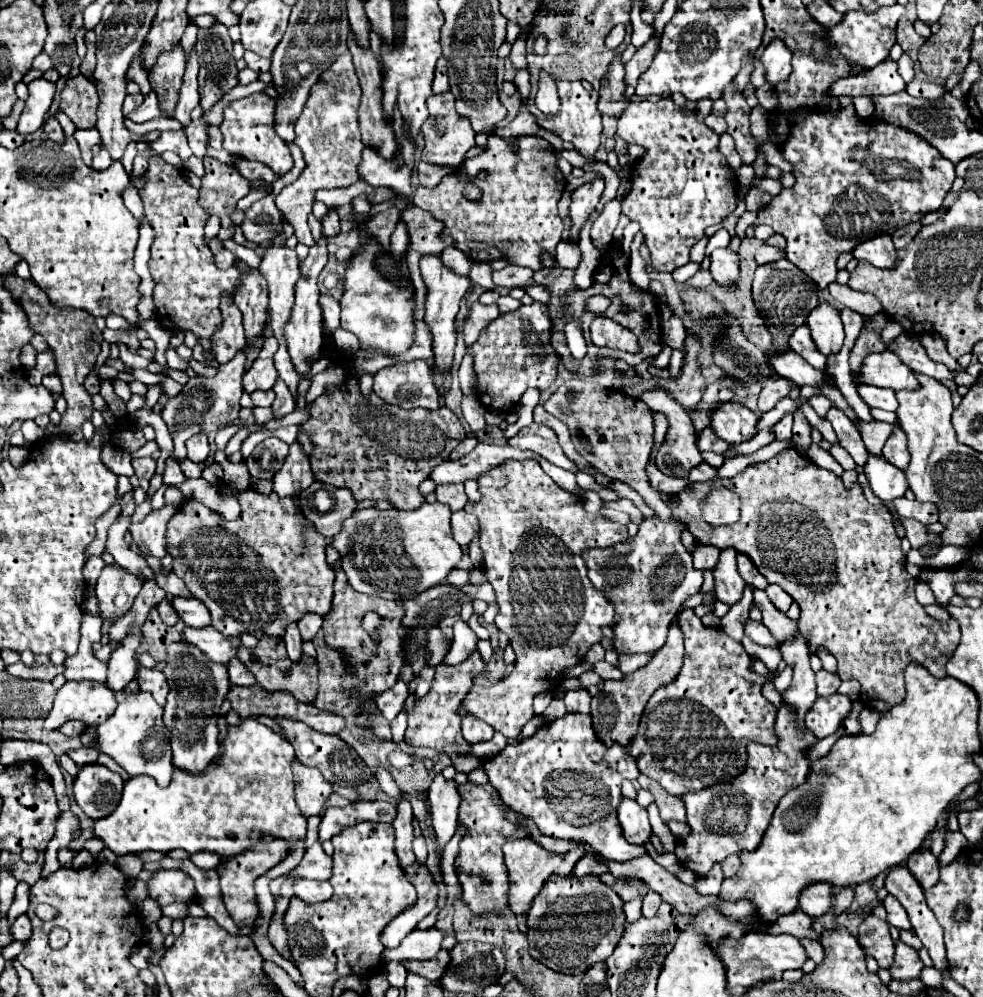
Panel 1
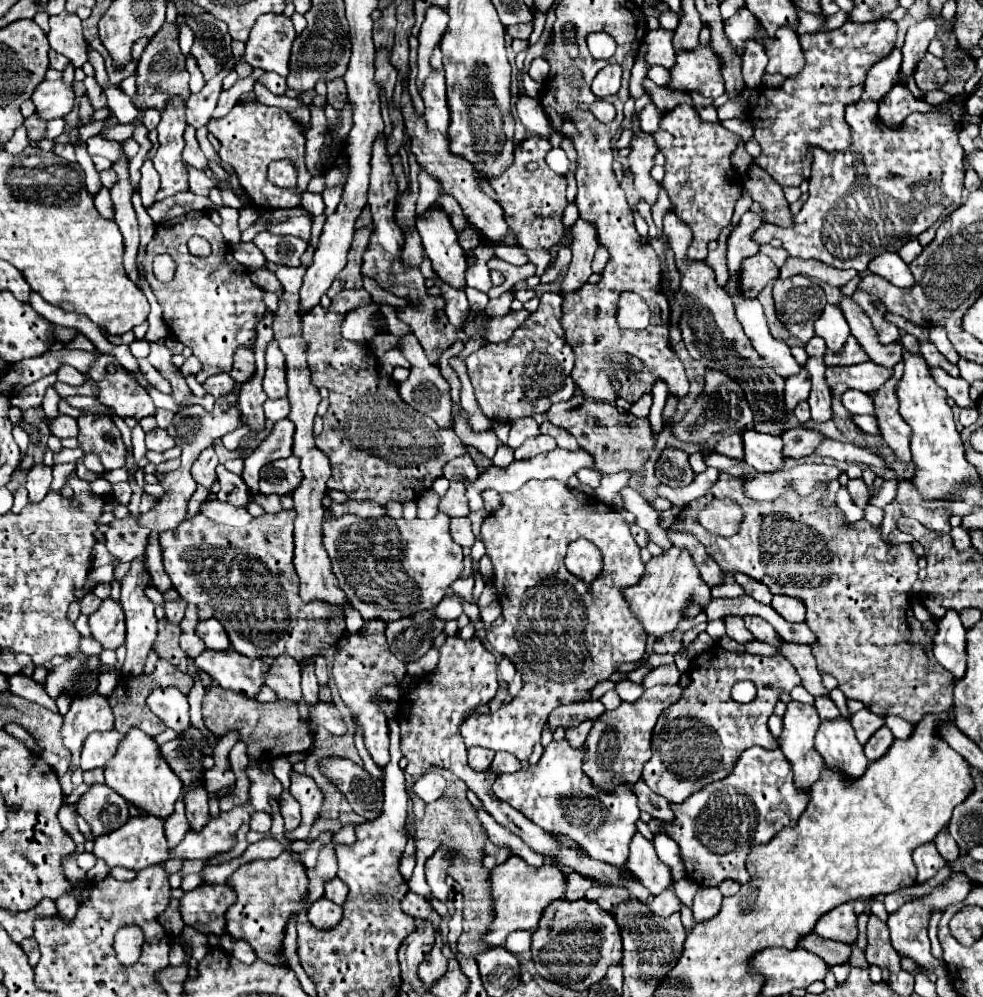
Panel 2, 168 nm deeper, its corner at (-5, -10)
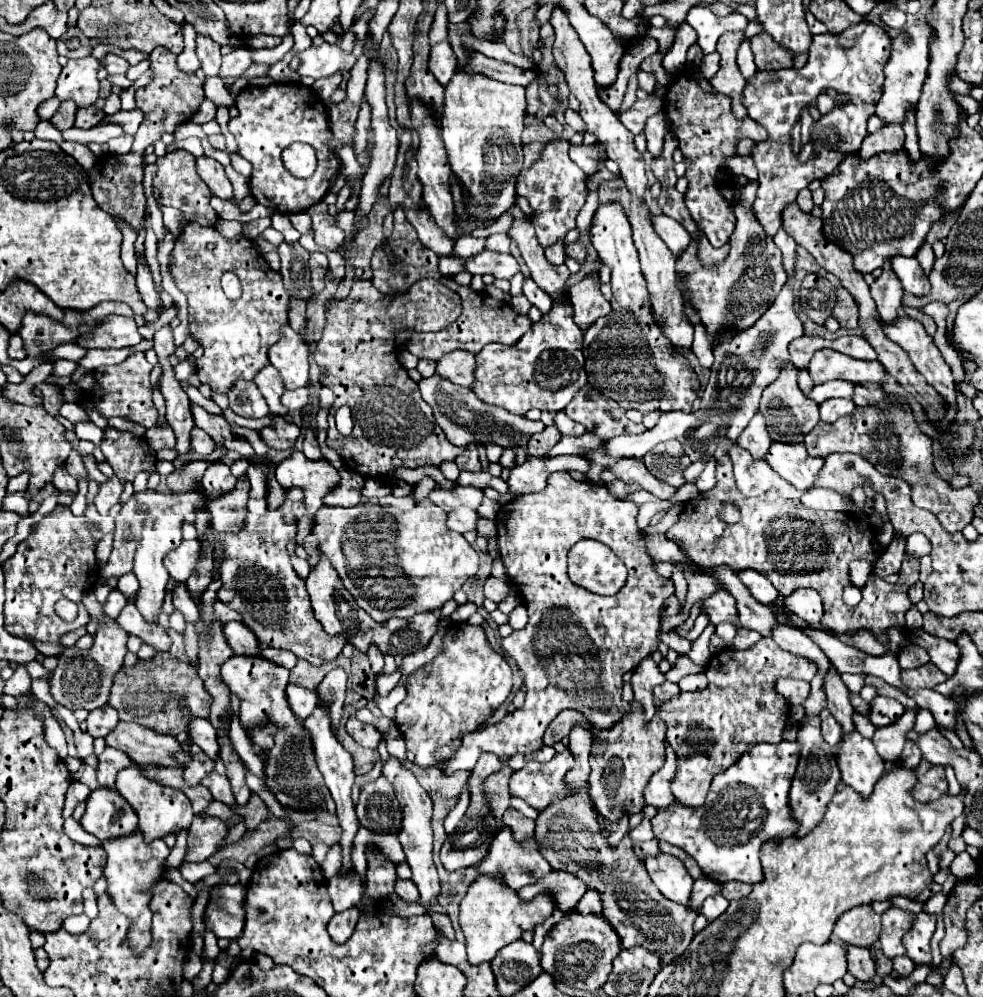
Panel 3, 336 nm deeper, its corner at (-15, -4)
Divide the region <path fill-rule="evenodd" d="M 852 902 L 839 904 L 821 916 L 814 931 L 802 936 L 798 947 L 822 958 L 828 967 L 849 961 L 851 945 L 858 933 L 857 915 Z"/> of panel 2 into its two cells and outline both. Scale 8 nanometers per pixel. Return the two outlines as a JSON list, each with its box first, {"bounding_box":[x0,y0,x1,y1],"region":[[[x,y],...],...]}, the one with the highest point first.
[{"bounding_box":[814,902,858,944],"region":[[[852,902],[832,908],[832,911],[821,916],[815,924],[814,932],[825,939],[855,944],[858,924],[857,915],[853,909]]]},{"bounding_box":[798,931,852,967],"region":[[[814,931],[810,932],[809,935],[802,936],[798,947],[816,954],[828,964],[828,967],[849,961],[852,951],[850,944],[842,943],[838,940],[825,939]]]}]

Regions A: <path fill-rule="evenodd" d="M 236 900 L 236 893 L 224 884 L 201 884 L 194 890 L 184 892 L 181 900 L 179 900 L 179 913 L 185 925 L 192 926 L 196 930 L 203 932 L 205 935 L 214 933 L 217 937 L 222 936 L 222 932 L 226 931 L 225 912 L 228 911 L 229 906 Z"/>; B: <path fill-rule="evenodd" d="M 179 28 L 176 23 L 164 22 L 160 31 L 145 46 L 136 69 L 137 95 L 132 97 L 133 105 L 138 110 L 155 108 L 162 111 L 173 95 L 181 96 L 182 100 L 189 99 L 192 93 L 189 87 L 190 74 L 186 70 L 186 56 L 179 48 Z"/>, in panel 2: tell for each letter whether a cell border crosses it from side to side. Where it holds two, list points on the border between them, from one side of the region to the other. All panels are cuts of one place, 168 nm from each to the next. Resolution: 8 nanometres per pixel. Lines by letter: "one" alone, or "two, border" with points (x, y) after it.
A: one
B: one

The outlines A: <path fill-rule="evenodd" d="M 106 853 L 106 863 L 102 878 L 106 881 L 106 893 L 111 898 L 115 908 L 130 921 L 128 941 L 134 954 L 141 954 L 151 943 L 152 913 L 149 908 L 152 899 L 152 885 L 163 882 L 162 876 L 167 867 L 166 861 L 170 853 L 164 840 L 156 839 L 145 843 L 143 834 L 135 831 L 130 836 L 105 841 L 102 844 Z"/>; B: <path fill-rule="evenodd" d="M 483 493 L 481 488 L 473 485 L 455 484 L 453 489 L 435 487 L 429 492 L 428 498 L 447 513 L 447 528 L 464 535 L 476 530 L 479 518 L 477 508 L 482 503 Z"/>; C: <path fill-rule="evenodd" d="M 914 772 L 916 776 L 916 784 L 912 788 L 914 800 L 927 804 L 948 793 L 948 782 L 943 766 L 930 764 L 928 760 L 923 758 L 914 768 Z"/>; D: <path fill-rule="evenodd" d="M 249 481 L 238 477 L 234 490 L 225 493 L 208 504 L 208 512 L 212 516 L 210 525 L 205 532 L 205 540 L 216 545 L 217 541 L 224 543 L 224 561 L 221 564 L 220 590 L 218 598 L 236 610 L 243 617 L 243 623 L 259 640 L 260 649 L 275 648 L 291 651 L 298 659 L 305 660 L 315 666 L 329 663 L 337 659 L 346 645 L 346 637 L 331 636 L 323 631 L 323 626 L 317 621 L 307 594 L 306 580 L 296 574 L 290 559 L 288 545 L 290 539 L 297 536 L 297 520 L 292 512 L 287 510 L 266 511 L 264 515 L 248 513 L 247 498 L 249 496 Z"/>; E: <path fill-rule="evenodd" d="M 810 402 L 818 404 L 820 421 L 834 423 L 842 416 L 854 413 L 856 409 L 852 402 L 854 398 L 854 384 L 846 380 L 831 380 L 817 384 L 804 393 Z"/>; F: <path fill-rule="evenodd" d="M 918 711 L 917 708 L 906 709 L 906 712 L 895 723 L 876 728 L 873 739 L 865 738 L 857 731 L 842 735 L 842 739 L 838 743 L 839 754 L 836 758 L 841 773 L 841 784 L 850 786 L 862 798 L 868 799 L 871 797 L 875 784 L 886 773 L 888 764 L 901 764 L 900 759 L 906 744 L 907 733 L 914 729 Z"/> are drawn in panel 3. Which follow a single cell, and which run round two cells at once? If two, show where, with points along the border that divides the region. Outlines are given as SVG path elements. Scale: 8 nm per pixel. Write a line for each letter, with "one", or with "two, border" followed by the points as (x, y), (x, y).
A: one
B: two, border (476, 511), (469, 506), (462, 505), (451, 509), (447, 513)
C: one
D: two, border (248, 513), (245, 516), (242, 528), (234, 532), (217, 531), (212, 524)
E: two, border (851, 399), (831, 397), (818, 405)
F: two, border (872, 739), (878, 755), (887, 764)

